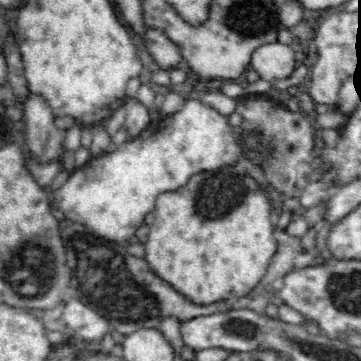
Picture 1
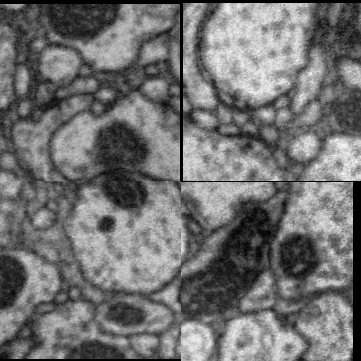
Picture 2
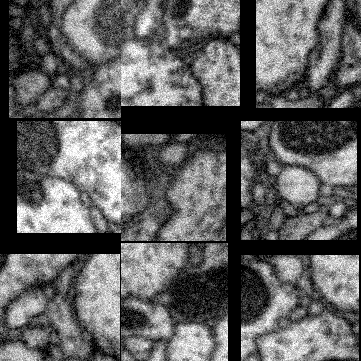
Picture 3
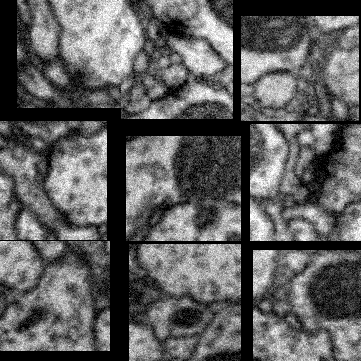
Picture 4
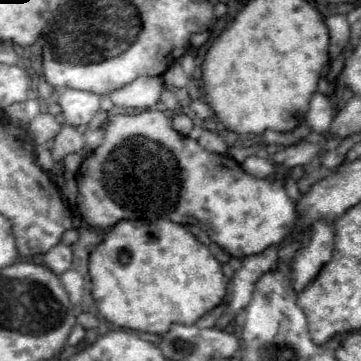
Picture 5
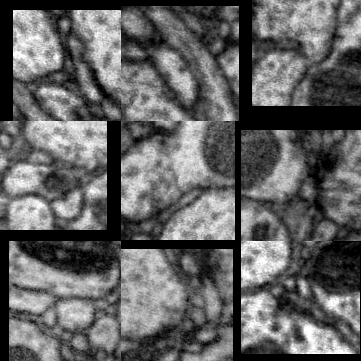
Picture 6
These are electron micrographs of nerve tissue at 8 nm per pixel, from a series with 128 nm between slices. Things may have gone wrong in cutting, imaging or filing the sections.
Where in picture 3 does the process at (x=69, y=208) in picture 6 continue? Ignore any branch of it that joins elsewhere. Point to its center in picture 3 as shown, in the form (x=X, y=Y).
(x=140, y=349)

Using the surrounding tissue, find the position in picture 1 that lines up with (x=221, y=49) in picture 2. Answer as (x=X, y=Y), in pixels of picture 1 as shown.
(x=114, y=61)

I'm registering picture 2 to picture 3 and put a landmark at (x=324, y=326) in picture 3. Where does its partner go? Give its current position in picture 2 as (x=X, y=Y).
(x=86, y=310)

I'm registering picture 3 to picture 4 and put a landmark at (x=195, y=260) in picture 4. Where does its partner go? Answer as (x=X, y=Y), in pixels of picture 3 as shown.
(x=136, y=261)

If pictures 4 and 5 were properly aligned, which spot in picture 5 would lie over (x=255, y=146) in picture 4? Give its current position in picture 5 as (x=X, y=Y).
(x=107, y=171)

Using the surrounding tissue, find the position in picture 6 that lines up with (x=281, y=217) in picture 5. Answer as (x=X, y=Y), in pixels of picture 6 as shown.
(x=223, y=67)

